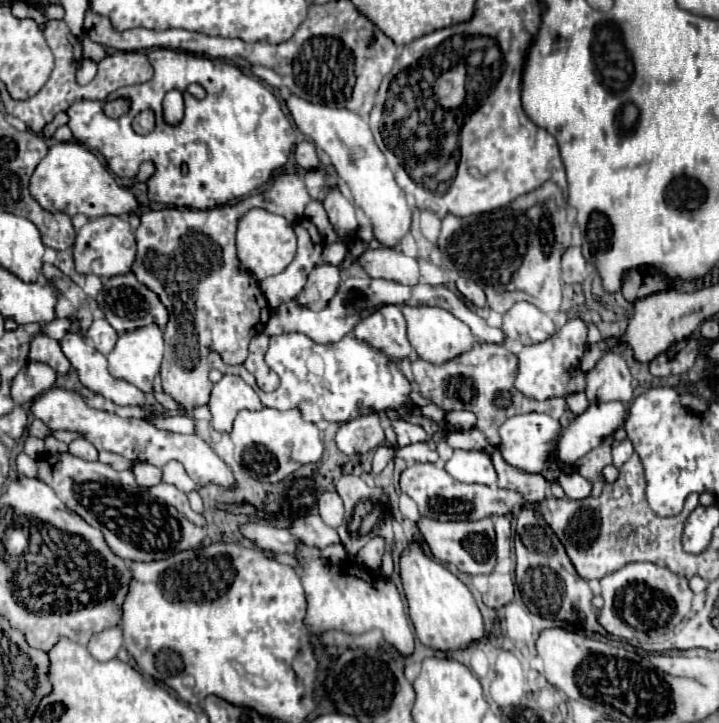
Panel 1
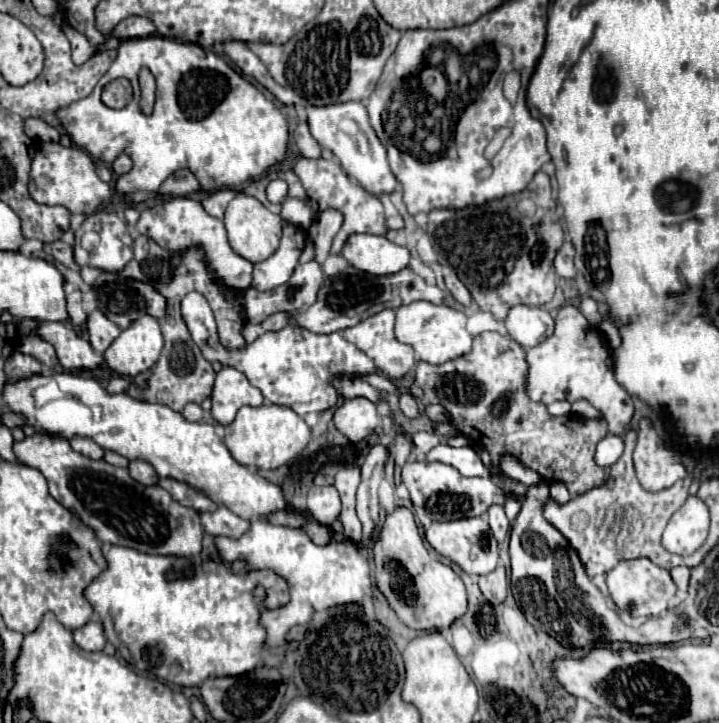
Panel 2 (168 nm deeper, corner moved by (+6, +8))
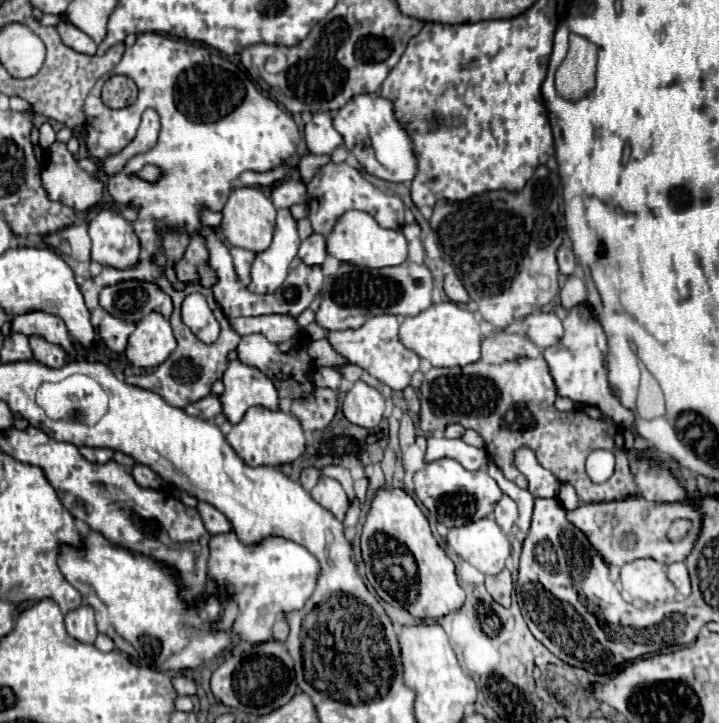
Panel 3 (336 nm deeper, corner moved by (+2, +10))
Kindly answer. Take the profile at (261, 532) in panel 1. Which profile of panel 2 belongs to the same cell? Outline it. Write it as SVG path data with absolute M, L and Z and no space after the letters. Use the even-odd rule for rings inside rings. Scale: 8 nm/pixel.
M218 507L216 511L200 513L202 525L210 535L224 535L230 539L240 539L250 527L248 519L240 519L236 513L228 511L228 507Z

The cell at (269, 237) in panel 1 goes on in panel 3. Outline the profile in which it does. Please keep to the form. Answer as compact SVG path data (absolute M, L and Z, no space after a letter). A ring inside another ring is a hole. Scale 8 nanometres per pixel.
M238 187L228 197L224 209L222 209L222 223L218 231L222 233L222 239L232 247L242 247L254 253L260 253L268 249L272 243L274 233L274 221L276 221L276 207L268 199L268 195L258 187Z

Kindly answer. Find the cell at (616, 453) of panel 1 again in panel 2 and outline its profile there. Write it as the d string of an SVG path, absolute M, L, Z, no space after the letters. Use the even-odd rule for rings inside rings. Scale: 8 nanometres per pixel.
M574 305L560 307L556 315L554 333L548 339L544 339L544 343L526 349L526 363L528 363L526 391L532 401L550 405L558 399L568 399L570 403L578 399L586 399L606 417L608 431L612 435L622 435L626 431L634 413L632 399L614 379L612 351L602 345L600 337L584 319L584 315L580 323L578 307Z

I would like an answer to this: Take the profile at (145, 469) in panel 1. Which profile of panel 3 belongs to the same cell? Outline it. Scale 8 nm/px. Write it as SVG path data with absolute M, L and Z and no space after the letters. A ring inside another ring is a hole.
M134 465L132 477L140 487L150 487L150 489L162 489L162 479L146 465Z

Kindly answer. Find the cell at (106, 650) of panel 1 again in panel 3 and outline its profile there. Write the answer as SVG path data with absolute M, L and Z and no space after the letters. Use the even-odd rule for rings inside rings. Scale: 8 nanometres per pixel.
M80 605L80 609L66 613L66 631L82 643L94 643L98 631L94 621L94 609L90 605Z

